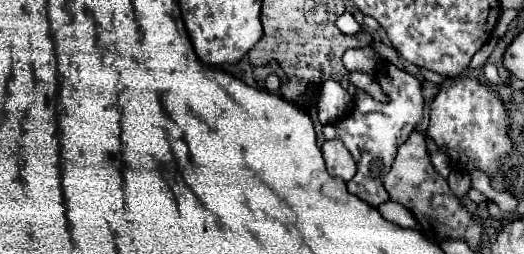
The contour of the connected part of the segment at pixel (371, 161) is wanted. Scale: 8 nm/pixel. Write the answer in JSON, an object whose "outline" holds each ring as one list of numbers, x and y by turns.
{"outline":[[388,65,386,71,378,73,376,79,382,85,382,89,390,95,390,103,382,105,374,101,368,93,356,91,352,113,340,121,324,125,324,137,340,139,358,165,356,175,348,181,348,191,372,207,378,207,380,203,388,201,388,193,382,185,382,179,390,171,398,147,408,139,408,135,416,129,416,125,420,125,424,113,422,83,416,77,400,71,394,65]]}

